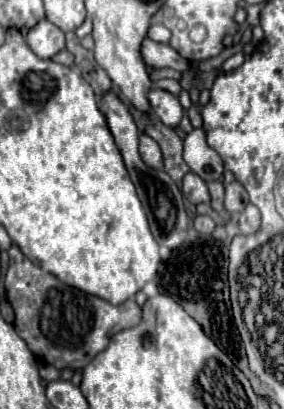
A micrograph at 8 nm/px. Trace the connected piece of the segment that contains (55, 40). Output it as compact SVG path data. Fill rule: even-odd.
M42 19L36 27L32 27L26 35L28 47L40 57L40 59L50 59L58 51L64 49L64 31L52 25L48 19Z

